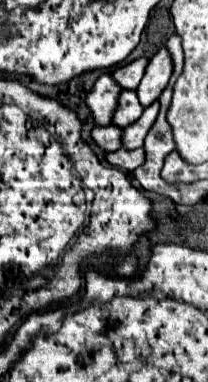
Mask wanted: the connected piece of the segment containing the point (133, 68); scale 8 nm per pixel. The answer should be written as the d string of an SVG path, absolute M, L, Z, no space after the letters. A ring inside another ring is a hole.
M141 56L141 58L137 58L137 60L133 60L133 62L125 64L125 66L117 66L117 68L113 70L113 78L115 78L123 88L135 90L135 88L139 86L141 78L143 78L143 72L145 72L147 62L149 62L149 60L147 60L145 56Z

